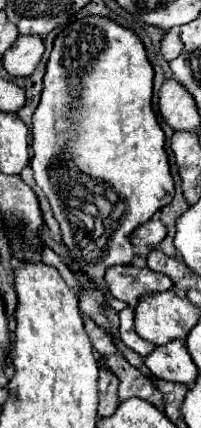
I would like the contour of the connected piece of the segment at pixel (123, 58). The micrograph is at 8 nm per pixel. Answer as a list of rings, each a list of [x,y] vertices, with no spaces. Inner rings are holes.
[[[80,18],[78,28],[60,30],[54,40],[42,98],[32,116],[34,156],[30,166],[34,180],[52,206],[74,264],[98,284],[102,284],[108,266],[132,262],[134,252],[128,236],[174,196],[174,180],[164,150],[164,132],[152,112],[152,78],[154,70],[134,32],[108,18]]]

